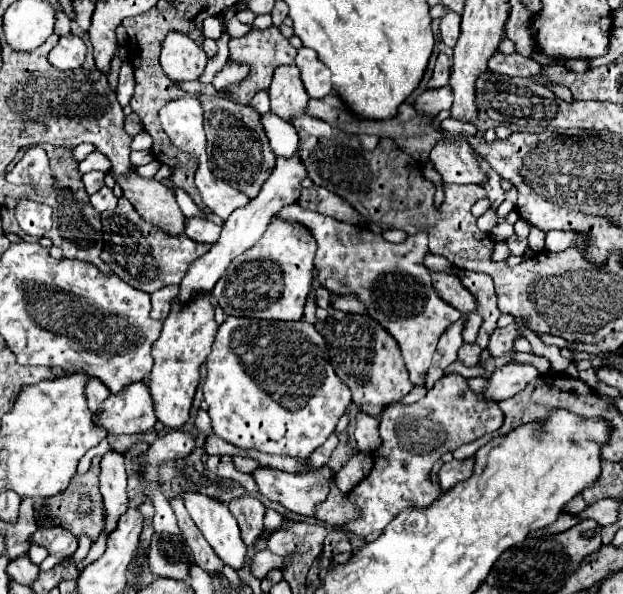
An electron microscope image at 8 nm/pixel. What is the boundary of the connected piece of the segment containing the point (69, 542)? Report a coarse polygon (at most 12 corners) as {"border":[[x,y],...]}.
{"border":[[64,528],[36,530],[38,546],[52,546],[52,556],[66,558],[78,548],[78,540]]}

